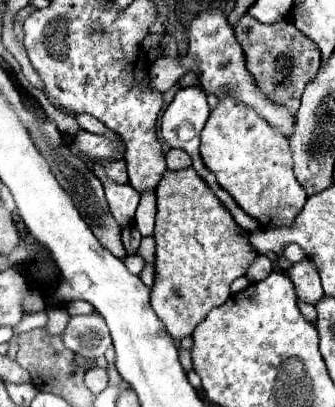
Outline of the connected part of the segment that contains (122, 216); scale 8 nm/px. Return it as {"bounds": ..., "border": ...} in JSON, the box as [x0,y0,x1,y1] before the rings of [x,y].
{"bounds":[94,168,140,226],"border":[[[94,168],[94,174],[100,178],[100,182],[104,186],[106,200],[108,200],[108,206],[110,206],[110,214],[114,216],[114,220],[120,226],[132,224],[136,206],[140,202],[140,194],[130,184],[116,184],[116,182],[112,182],[106,176],[104,168]]]}

